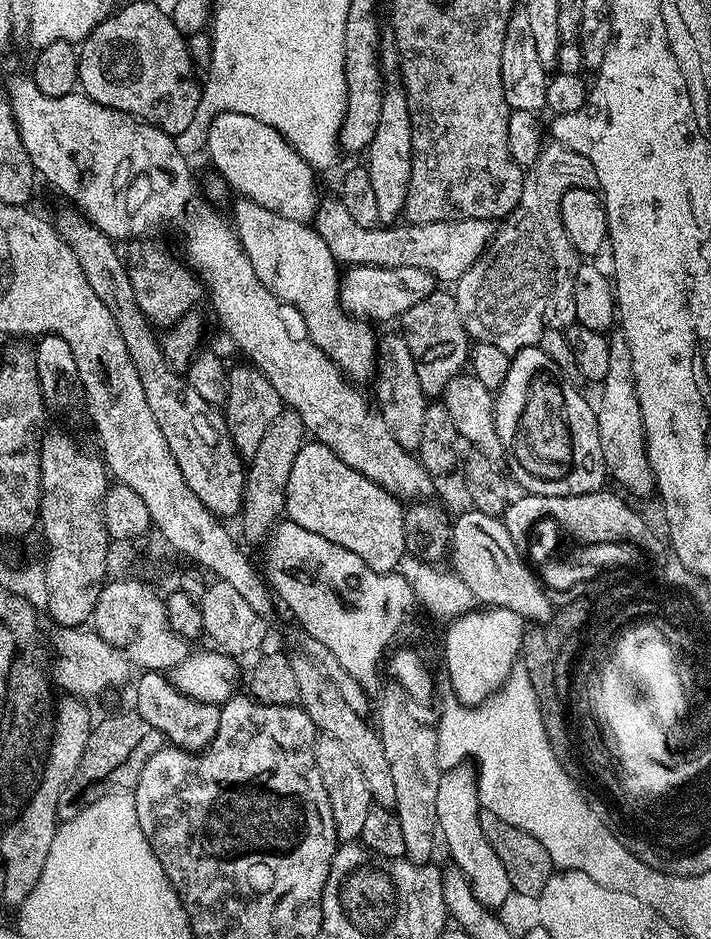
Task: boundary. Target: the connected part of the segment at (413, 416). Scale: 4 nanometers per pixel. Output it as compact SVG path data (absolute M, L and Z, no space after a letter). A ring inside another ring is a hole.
M403 335L379 337L376 346L375 384L374 404L382 422L386 422L386 430L394 434L398 446L402 446L407 452L415 453L422 442L423 419L430 400L424 395L422 386L418 382L418 374L414 371L414 358L410 358L410 346L406 346Z

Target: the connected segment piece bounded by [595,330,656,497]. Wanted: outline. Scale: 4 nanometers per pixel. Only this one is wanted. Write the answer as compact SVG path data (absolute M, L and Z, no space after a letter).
M616 330L608 336L610 346L610 366L602 382L600 404L595 405L598 422L598 438L602 442L602 458L607 475L621 484L629 497L652 496L656 490L656 479L652 477L652 467L648 452L644 448L644 423L642 410L638 406L638 394L634 386L634 370L630 362L630 346L623 332Z

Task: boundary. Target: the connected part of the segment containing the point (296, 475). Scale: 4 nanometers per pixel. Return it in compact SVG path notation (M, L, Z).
M305 442L298 450L286 482L283 511L287 519L306 526L308 532L322 534L324 540L338 542L362 558L372 572L397 571L405 559L404 510L405 505L393 493L358 470L350 470L334 450L315 442Z

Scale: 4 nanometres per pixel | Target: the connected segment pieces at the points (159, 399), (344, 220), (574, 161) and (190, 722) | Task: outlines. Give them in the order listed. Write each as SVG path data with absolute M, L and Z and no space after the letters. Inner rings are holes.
M64 216L60 221L56 220L54 225L57 234L72 248L88 283L116 321L116 327L126 342L128 354L140 376L148 405L186 484L200 502L217 517L225 518L224 516L232 516L235 513L237 515L243 507L247 475L243 457L233 446L223 413L199 397L187 379L165 359L163 347L153 334L153 325L145 318L137 304L127 263L121 253L119 256L117 245L87 218L79 219Z
M338 198L321 199L314 217L314 229L330 246L337 262L344 266L373 264L375 268L397 268L412 266L426 270L437 281L455 282L487 249L494 235L494 224L490 220L447 220L429 224L409 224L401 226L358 226L346 206Z
M555 142L543 145L538 154L538 162L527 169L524 177L524 189L520 203L523 211L530 213L542 226L542 234L546 234L548 251L552 257L552 289L546 298L546 314L544 323L547 327L567 330L576 323L574 314L574 274L578 274L581 257L574 250L574 242L566 234L562 226L560 211L562 210L562 194L571 188L591 188L598 185L598 174L594 174L594 166L585 156L571 152L566 146Z
M144 670L139 675L140 681L136 684L134 711L142 718L146 718L150 726L158 729L169 745L189 750L203 750L214 738L214 734L218 734L219 704L207 704L182 694L163 671Z

